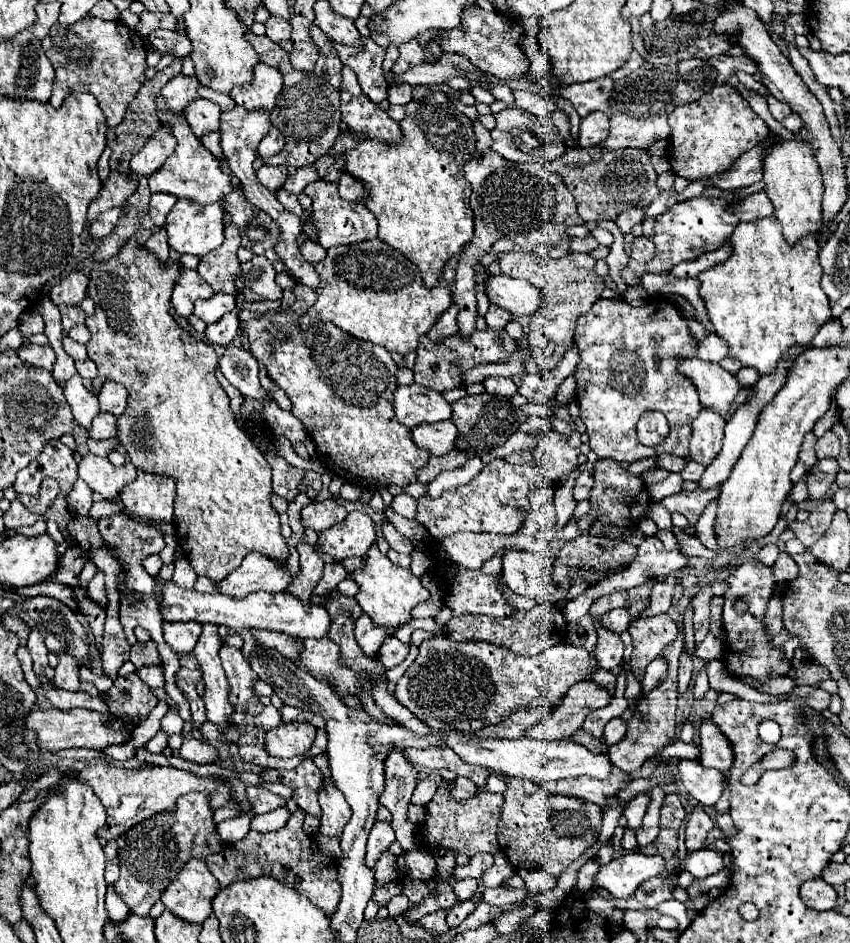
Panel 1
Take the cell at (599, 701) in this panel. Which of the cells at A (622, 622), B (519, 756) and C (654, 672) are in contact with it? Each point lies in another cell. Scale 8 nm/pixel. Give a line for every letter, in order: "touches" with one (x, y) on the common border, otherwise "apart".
A: apart
B: touches (546, 739)
C: apart

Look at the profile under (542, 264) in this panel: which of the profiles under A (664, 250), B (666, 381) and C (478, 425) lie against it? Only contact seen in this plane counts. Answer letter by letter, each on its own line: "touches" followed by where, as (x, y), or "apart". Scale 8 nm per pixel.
A: apart
B: touches (583, 315)
C: apart

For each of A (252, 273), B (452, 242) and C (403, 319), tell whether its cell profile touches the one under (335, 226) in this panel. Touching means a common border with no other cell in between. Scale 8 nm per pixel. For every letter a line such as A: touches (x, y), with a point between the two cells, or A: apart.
A: apart
B: touches (374, 217)
C: touches (351, 243)

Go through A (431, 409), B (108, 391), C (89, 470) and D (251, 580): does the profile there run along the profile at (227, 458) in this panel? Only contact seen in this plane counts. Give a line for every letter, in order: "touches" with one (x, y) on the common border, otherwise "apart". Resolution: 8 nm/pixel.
A: apart
B: touches (127, 393)
C: touches (132, 463)
D: touches (249, 553)

